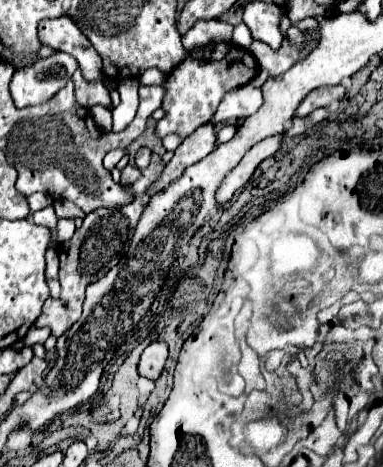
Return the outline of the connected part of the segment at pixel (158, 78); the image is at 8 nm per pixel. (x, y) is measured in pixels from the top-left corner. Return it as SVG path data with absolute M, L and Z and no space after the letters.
M150 68L141 75L138 80L142 85L159 85L165 79L165 74L157 68Z

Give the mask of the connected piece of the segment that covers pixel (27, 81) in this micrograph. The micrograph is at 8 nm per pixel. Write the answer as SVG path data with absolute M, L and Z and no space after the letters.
M67 53L39 59L31 67L17 69L11 79L11 97L17 107L39 105L51 99L73 75L77 61Z

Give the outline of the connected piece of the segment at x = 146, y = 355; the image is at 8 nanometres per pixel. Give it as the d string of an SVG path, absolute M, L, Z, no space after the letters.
M153 341L141 355L139 361L139 375L147 379L159 379L163 365L167 359L167 343L165 341Z

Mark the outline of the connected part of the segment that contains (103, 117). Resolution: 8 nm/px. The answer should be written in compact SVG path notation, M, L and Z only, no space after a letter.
M93 105L91 107L91 115L95 119L95 123L103 129L103 131L111 131L111 109L103 107L103 105Z

